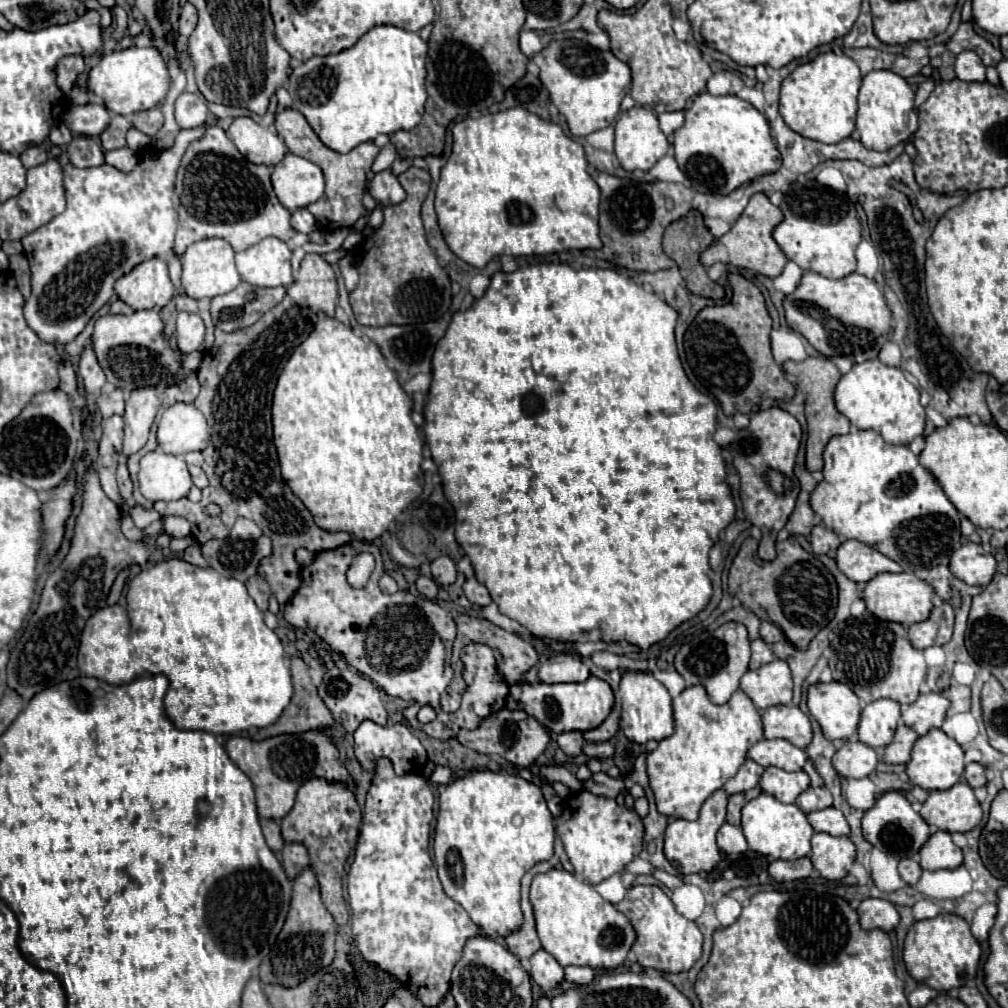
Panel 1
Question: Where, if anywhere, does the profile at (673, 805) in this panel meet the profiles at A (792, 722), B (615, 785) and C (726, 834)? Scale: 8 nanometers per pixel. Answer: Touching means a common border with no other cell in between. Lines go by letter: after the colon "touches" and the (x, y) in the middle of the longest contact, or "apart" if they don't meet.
A: touches (762, 723)
B: apart
C: apart

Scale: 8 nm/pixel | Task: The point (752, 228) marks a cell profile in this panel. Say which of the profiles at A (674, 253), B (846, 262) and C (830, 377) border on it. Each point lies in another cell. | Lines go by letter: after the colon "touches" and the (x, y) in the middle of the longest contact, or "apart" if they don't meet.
A: touches (702, 252)
B: touches (773, 237)
C: apart

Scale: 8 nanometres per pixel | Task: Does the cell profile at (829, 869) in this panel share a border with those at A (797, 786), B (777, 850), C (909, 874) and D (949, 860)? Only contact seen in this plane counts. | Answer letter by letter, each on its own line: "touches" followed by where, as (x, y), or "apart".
A: apart
B: touches (810, 843)
C: apart
D: apart

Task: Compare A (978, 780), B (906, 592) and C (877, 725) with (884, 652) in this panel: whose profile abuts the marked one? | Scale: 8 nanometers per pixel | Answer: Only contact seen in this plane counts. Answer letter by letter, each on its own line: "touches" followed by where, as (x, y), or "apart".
A: apart
B: touches (884, 620)
C: touches (882, 698)

